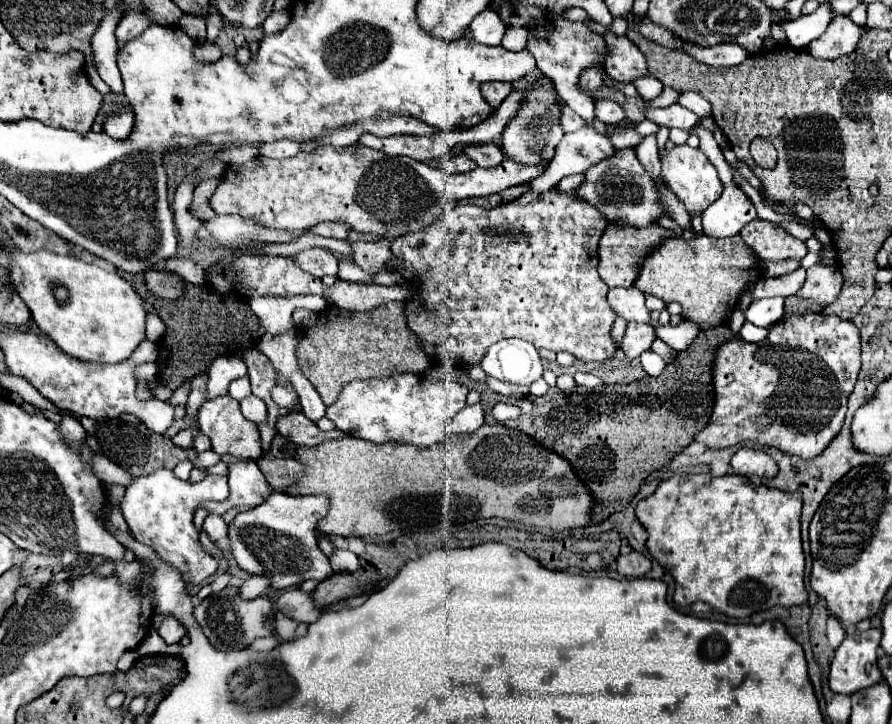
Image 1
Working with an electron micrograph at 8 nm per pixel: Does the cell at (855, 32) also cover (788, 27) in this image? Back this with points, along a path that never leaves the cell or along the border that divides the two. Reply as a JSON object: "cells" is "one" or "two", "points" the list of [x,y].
{"cells":"two","points":[[806,49],[813,40],[817,40],[819,36],[825,33],[827,26],[835,18],[835,15]]}

